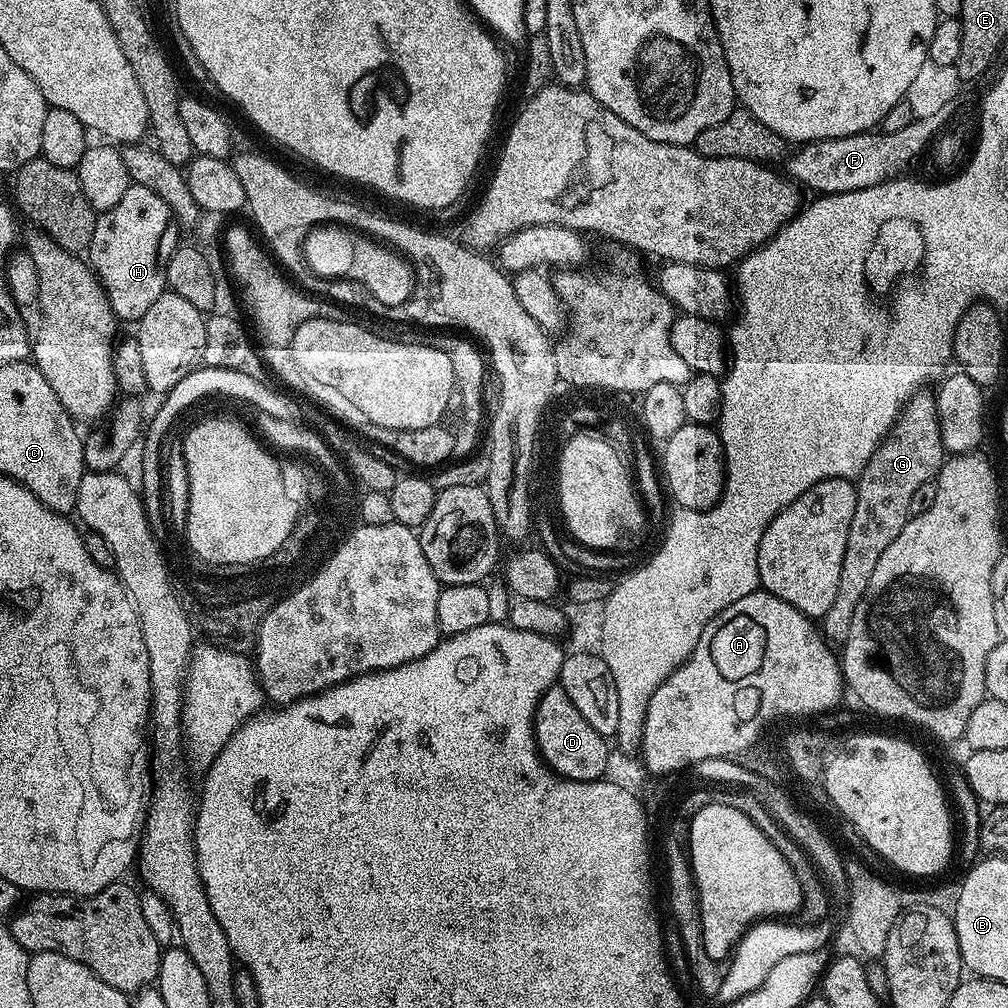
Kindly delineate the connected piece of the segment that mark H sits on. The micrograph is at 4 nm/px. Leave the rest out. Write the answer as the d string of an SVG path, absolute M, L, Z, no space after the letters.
M129 183L118 206L97 215L86 260L100 279L117 321L139 322L168 288L166 266L178 247L176 228L170 206L141 184Z

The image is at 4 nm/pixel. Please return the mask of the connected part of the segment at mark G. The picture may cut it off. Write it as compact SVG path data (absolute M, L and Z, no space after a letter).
M928 390L915 392L900 411L900 416L896 420L896 425L892 427L892 431L876 447L876 452L870 458L864 473L855 481L854 518L850 522L850 534L846 534L846 554L842 554L842 570L838 577L837 593L833 605L820 618L821 633L829 643L842 644L849 636L854 611L858 608L862 595L866 594L866 586L870 586L870 578L875 568L878 567L878 561L882 559L882 553L888 549L890 542L894 542L894 538L898 538L898 534L902 534L902 526L906 526L910 518L910 494L914 494L914 490L918 490L922 482L935 480L945 459L946 453L940 437L940 415L936 409L936 397Z

